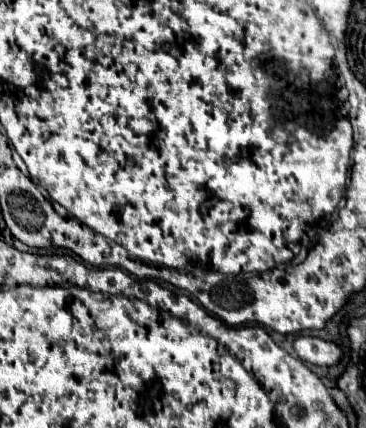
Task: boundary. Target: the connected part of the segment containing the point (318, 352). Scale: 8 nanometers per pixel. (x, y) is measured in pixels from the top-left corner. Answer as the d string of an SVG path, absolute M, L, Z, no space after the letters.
M298 336L294 342L294 350L302 362L316 366L336 366L344 356L338 344L314 336Z

